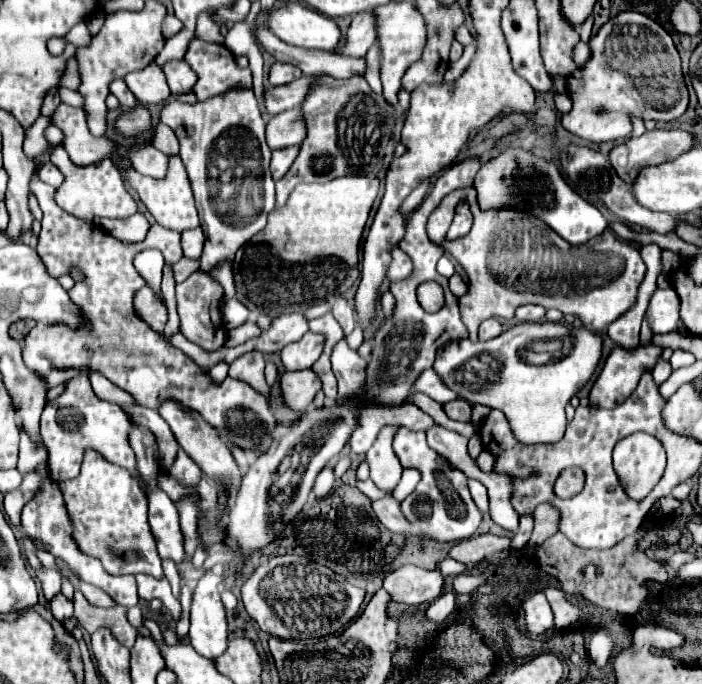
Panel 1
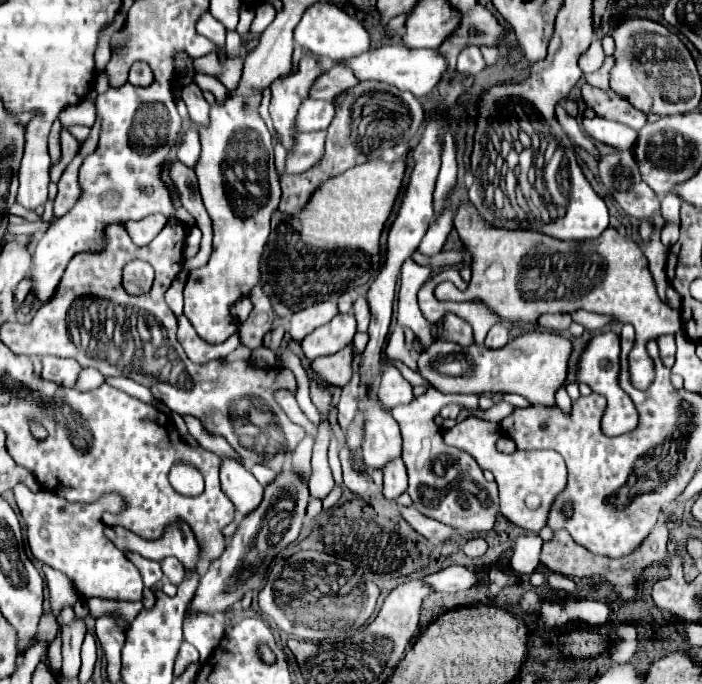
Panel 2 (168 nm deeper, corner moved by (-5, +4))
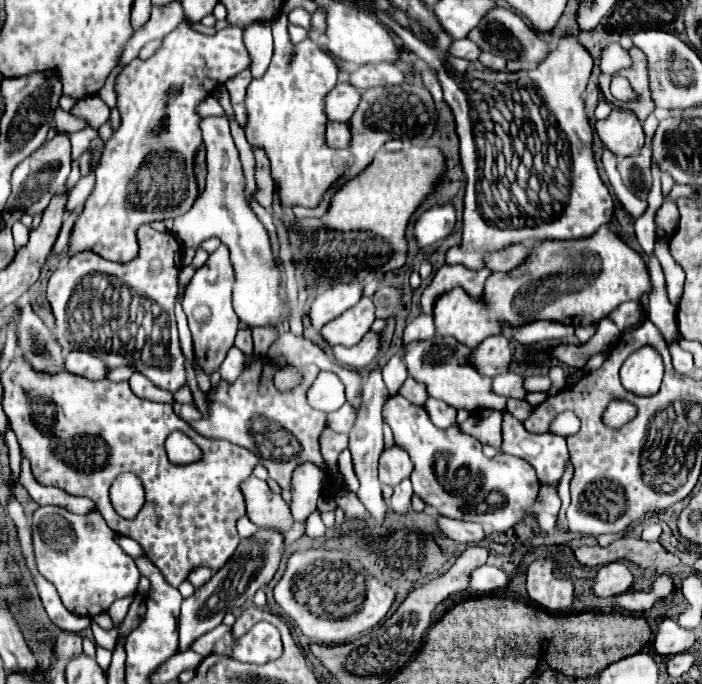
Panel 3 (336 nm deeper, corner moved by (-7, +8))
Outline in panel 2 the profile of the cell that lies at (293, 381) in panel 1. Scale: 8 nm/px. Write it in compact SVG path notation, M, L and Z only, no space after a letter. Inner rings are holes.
M346 346L344 350L332 354L332 356L320 356L312 362L312 372L334 386L344 386L350 382L352 378L352 362L354 362L354 354L356 348L354 346Z

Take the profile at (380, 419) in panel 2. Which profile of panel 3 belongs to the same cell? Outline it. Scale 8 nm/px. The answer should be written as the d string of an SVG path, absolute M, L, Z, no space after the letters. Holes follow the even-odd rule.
M398 444L384 448L378 460L378 472L380 472L380 482L388 486L396 486L402 478L408 478L412 472L412 462L406 450L400 448Z

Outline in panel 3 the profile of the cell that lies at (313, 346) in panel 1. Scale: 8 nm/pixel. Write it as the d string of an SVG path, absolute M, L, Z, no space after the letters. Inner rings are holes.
M362 298L348 312L340 314L336 320L330 320L322 326L320 334L330 346L354 346L370 330L374 322L374 302L372 298Z

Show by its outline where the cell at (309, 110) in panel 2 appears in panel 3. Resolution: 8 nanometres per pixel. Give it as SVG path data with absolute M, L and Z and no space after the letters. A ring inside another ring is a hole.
M338 82L336 88L324 98L324 112L330 122L346 122L354 114L358 100L360 92L354 86Z

